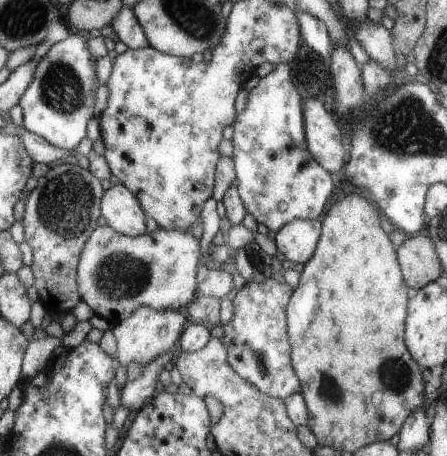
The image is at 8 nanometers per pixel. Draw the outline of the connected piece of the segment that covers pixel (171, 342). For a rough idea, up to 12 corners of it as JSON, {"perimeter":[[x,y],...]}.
{"perimeter":[[141,307],[112,327],[113,355],[147,367],[178,348],[183,309]]}

